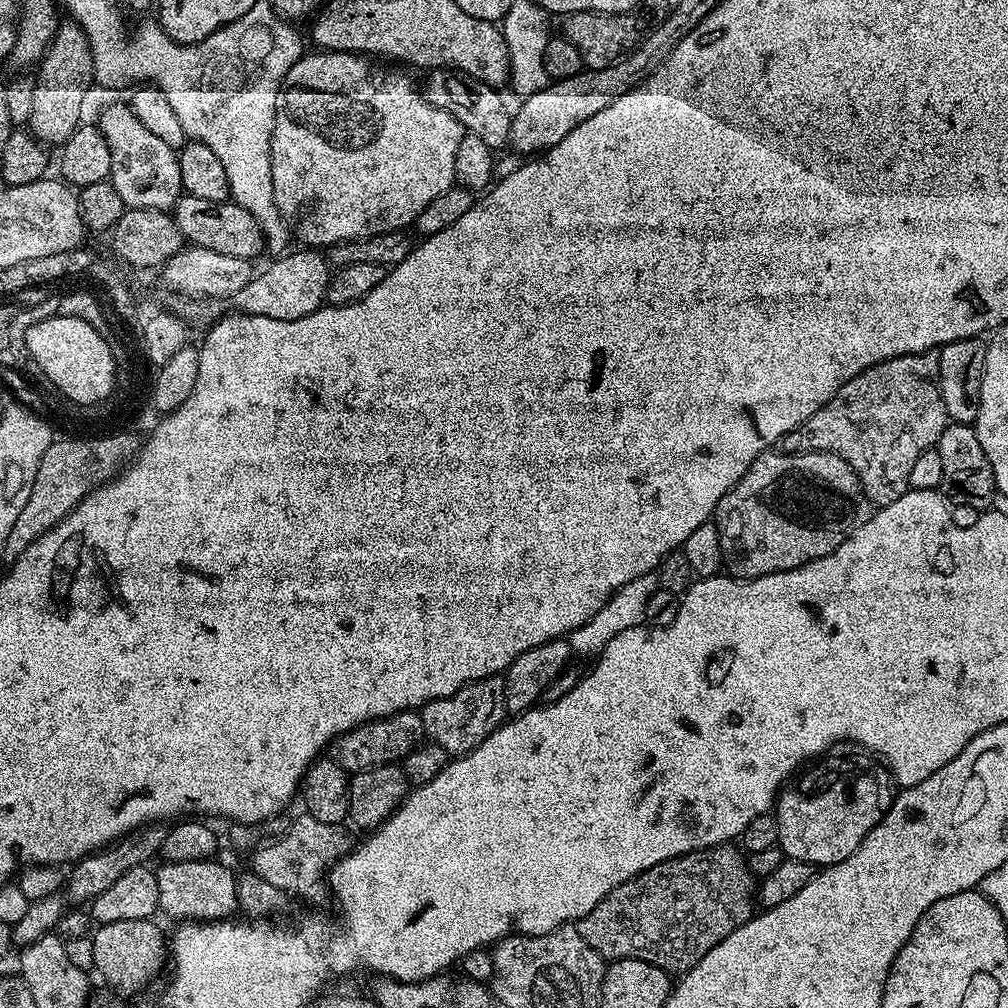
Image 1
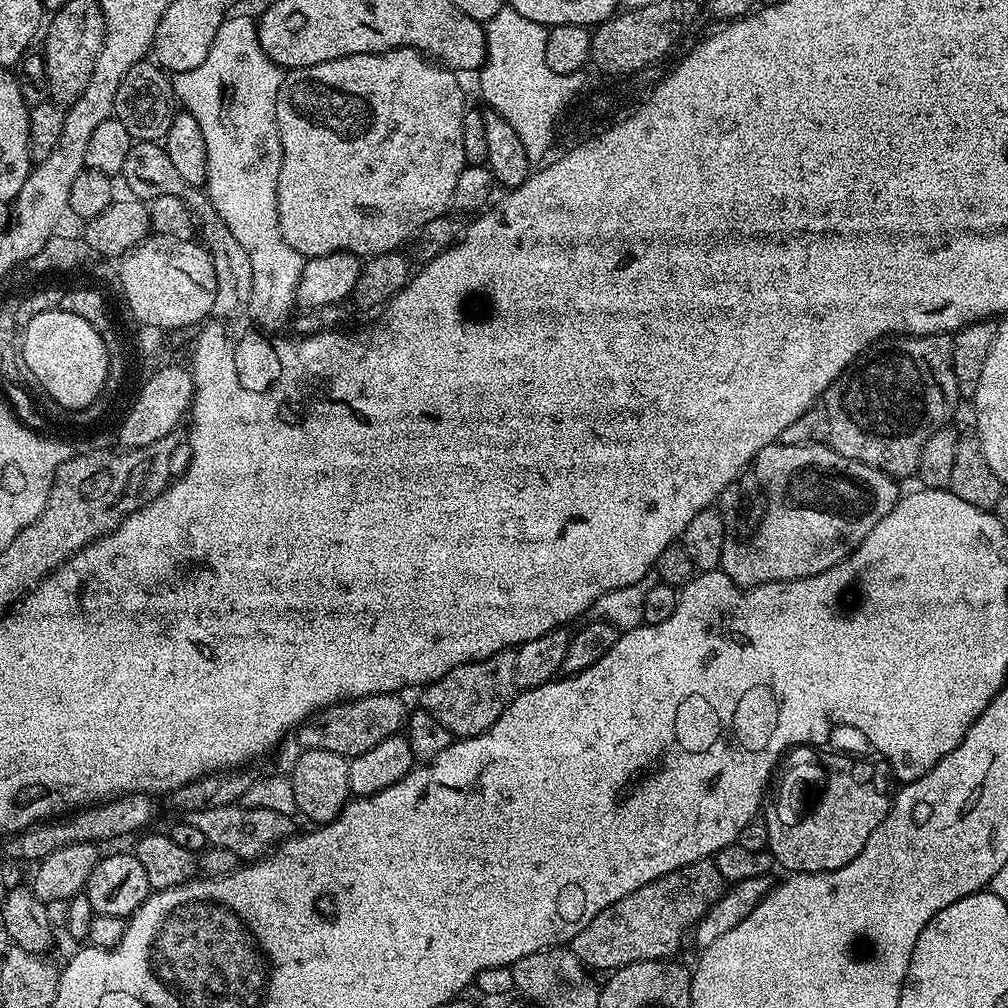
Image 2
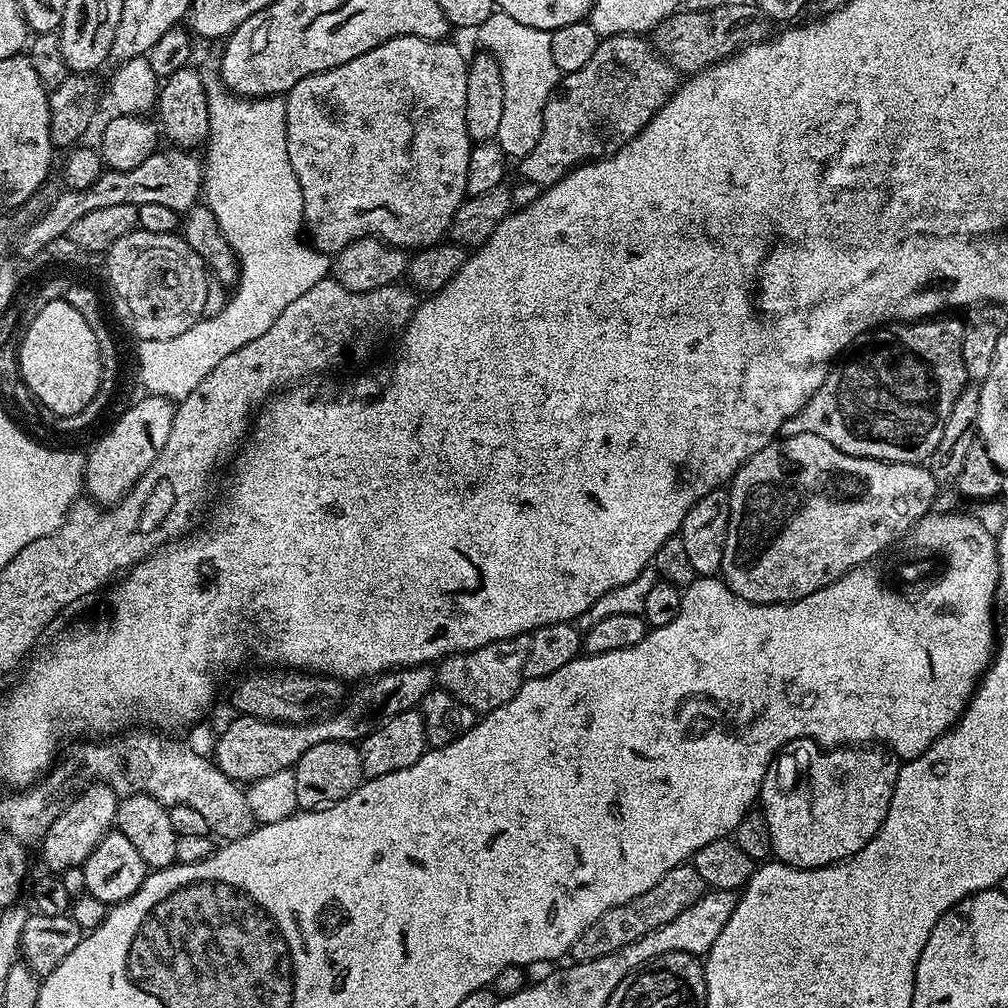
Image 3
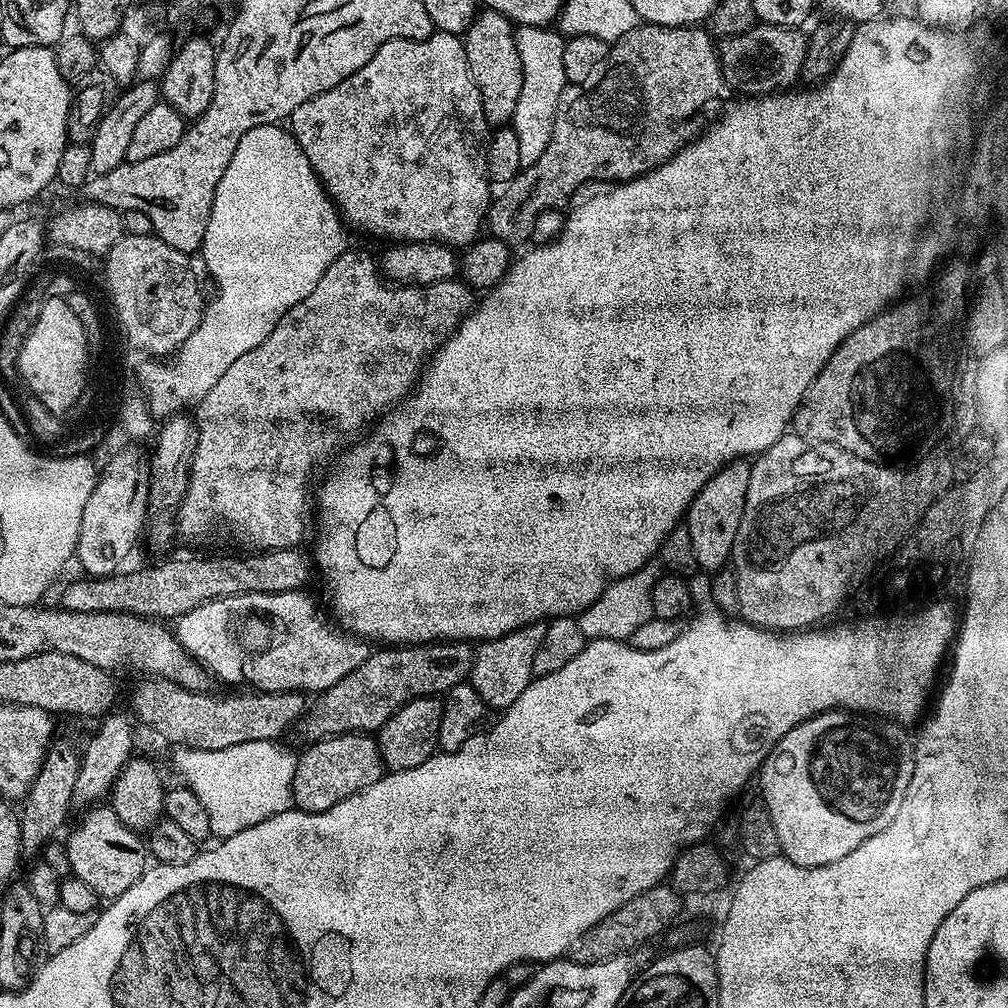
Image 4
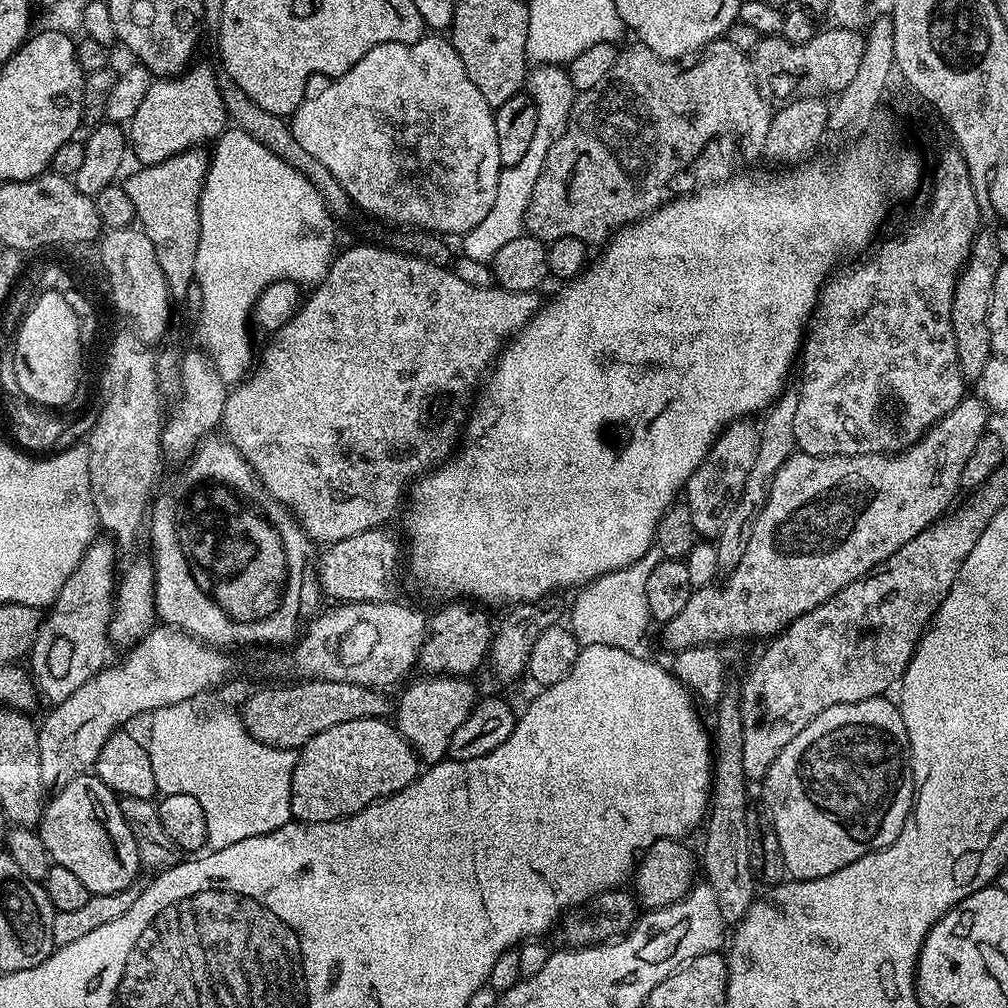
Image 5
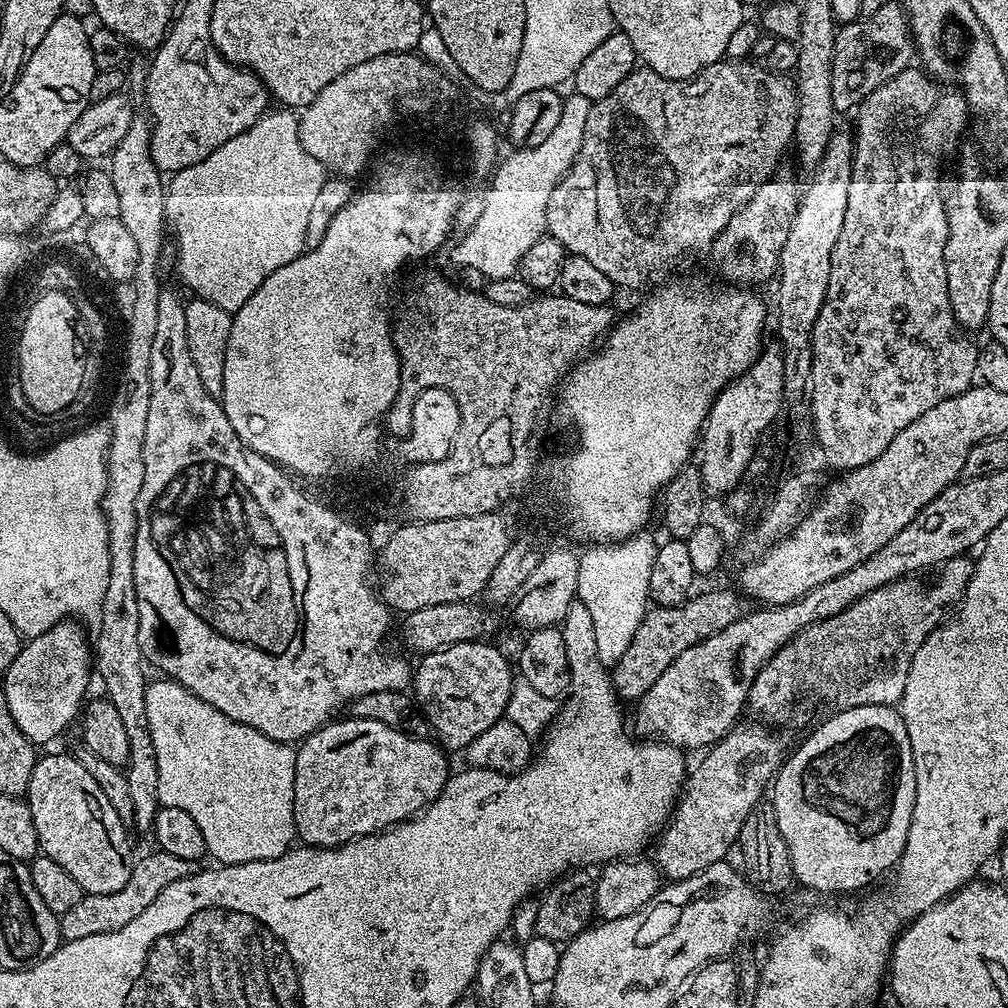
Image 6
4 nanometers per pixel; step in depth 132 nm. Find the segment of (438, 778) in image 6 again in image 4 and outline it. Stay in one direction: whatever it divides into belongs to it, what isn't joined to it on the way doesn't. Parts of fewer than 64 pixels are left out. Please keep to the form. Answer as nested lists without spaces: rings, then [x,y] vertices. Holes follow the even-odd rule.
[[[362,732],[331,736],[309,743],[305,748],[308,749],[297,755],[292,783],[293,805],[302,812],[330,810],[330,806],[342,802],[342,798],[350,798],[350,794],[358,794],[358,790],[374,786],[386,771],[379,743]]]

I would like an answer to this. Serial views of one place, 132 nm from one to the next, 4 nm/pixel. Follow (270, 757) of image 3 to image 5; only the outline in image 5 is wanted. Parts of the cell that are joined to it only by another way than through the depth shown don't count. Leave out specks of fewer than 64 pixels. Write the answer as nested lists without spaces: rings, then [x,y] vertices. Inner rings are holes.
[[[448,602],[445,608],[432,614],[428,623],[428,635],[420,648],[419,671],[424,674],[471,677],[471,672],[480,668],[480,663],[489,659],[492,651],[494,624],[488,621],[483,607],[472,602]]]

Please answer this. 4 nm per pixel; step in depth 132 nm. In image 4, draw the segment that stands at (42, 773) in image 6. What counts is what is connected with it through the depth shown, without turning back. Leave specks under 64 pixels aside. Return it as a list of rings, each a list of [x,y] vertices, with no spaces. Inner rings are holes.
[[[92,806],[87,809],[88,812],[76,824],[76,829],[66,837],[68,853],[70,854],[70,866],[72,867],[72,875],[82,878],[82,882],[86,882],[96,892],[97,897],[115,898],[123,894],[126,890],[130,890],[130,886],[134,886],[134,882],[138,882],[138,878],[144,872],[146,867],[146,844],[143,839],[140,840],[133,829],[127,828],[122,822],[122,818],[118,818],[118,814],[114,814],[111,806]]]

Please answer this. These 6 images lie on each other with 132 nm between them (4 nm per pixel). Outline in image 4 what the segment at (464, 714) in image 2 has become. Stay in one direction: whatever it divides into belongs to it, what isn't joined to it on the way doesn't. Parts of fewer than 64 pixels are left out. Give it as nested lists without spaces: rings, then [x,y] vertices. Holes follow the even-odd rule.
[[[547,623],[527,624],[515,628],[504,636],[483,641],[475,649],[472,657],[470,683],[472,689],[484,699],[492,710],[509,708],[518,699],[518,694],[530,686],[534,679],[534,654],[538,654],[538,646],[542,646],[542,634],[546,634]]]

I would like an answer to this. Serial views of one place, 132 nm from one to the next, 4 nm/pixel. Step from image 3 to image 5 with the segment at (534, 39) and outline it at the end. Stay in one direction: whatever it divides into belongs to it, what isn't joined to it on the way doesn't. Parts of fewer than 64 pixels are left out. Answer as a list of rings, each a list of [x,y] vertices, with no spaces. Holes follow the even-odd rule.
[[[541,64],[533,67],[526,77],[526,92],[536,103],[538,126],[534,126],[534,138],[526,149],[526,154],[514,166],[504,168],[498,178],[498,195],[494,197],[494,206],[490,206],[486,218],[474,226],[474,230],[464,233],[462,237],[463,255],[474,258],[478,262],[488,264],[506,246],[506,242],[514,242],[524,231],[524,215],[534,192],[534,182],[538,182],[538,174],[546,162],[546,154],[550,154],[550,146],[568,129],[568,119],[578,95],[570,82],[567,71],[558,64]]]

